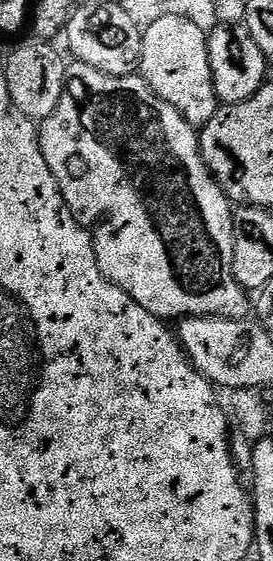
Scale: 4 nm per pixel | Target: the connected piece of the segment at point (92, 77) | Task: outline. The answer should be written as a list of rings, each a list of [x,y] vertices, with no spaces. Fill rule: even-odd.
[[[67,63],[66,89],[60,98],[60,106],[56,106],[52,115],[41,121],[38,141],[44,154],[44,162],[48,162],[48,170],[52,170],[56,178],[68,210],[72,210],[78,225],[87,229],[93,236],[98,268],[104,274],[104,278],[108,278],[110,284],[120,286],[120,290],[124,290],[136,302],[140,302],[140,306],[144,306],[148,314],[158,317],[163,322],[177,322],[187,316],[223,316],[229,320],[241,320],[249,313],[246,312],[249,308],[251,311],[251,297],[250,300],[246,297],[249,296],[247,289],[242,288],[240,282],[236,282],[236,274],[232,272],[235,214],[232,201],[208,170],[202,157],[200,136],[194,125],[189,124],[182,117],[180,110],[176,110],[176,106],[164,102],[164,98],[156,95],[146,85],[141,75],[113,76],[104,74],[87,64]]]

